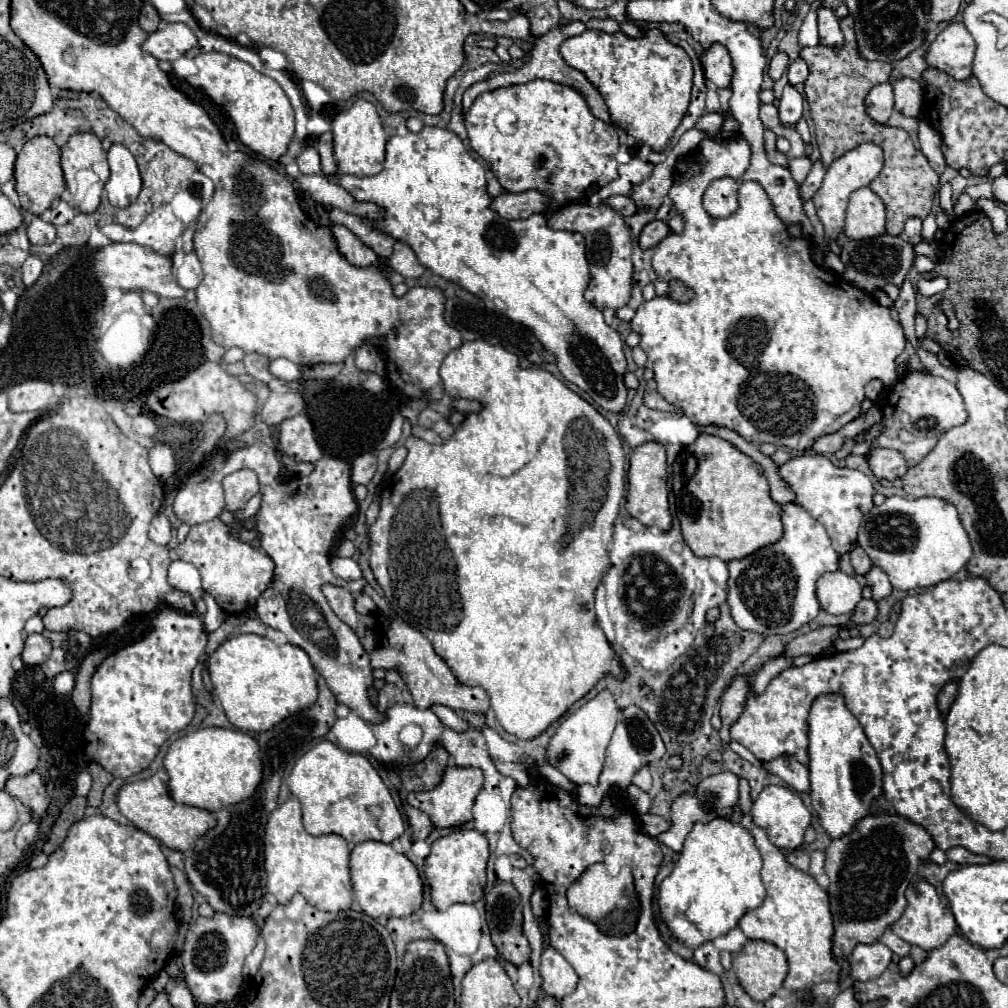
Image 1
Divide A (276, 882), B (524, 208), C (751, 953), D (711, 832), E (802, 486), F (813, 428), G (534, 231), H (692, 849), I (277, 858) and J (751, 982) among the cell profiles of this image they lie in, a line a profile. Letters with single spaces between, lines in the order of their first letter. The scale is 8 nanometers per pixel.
A I
B
C J
D H
E
F
G

